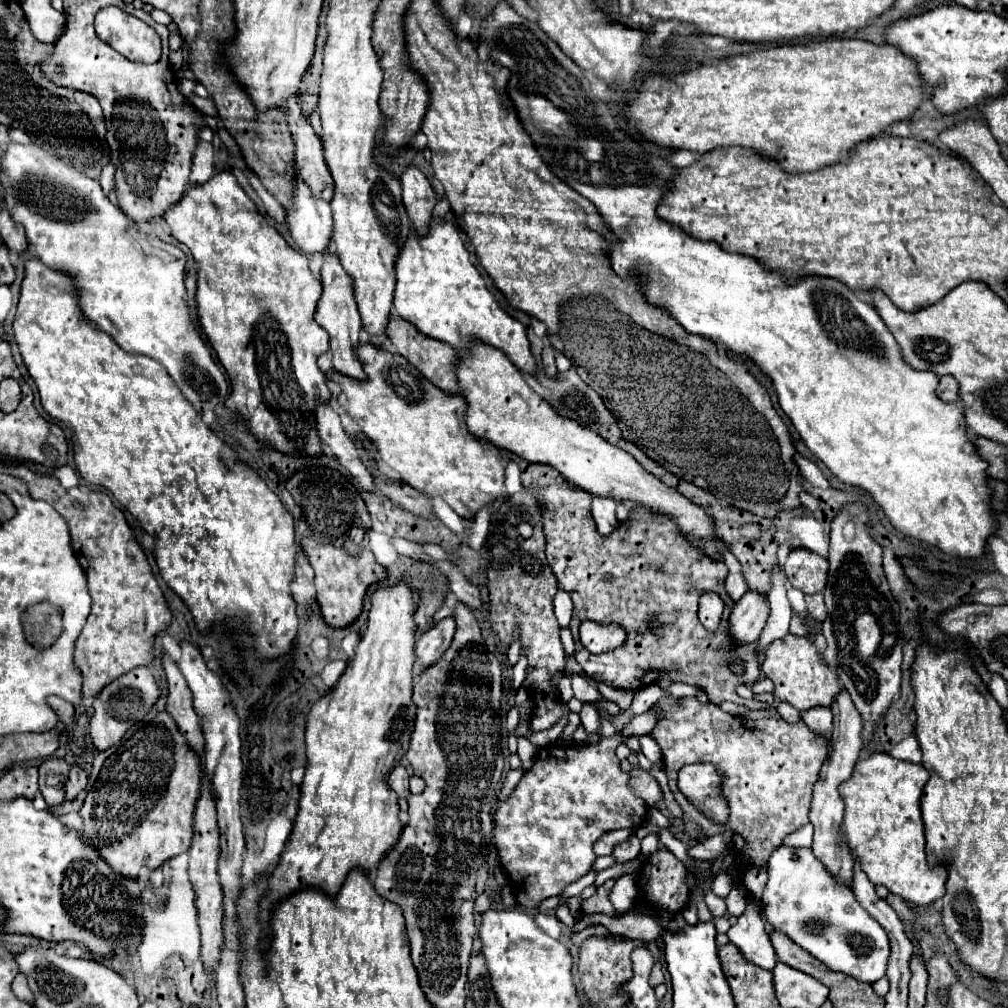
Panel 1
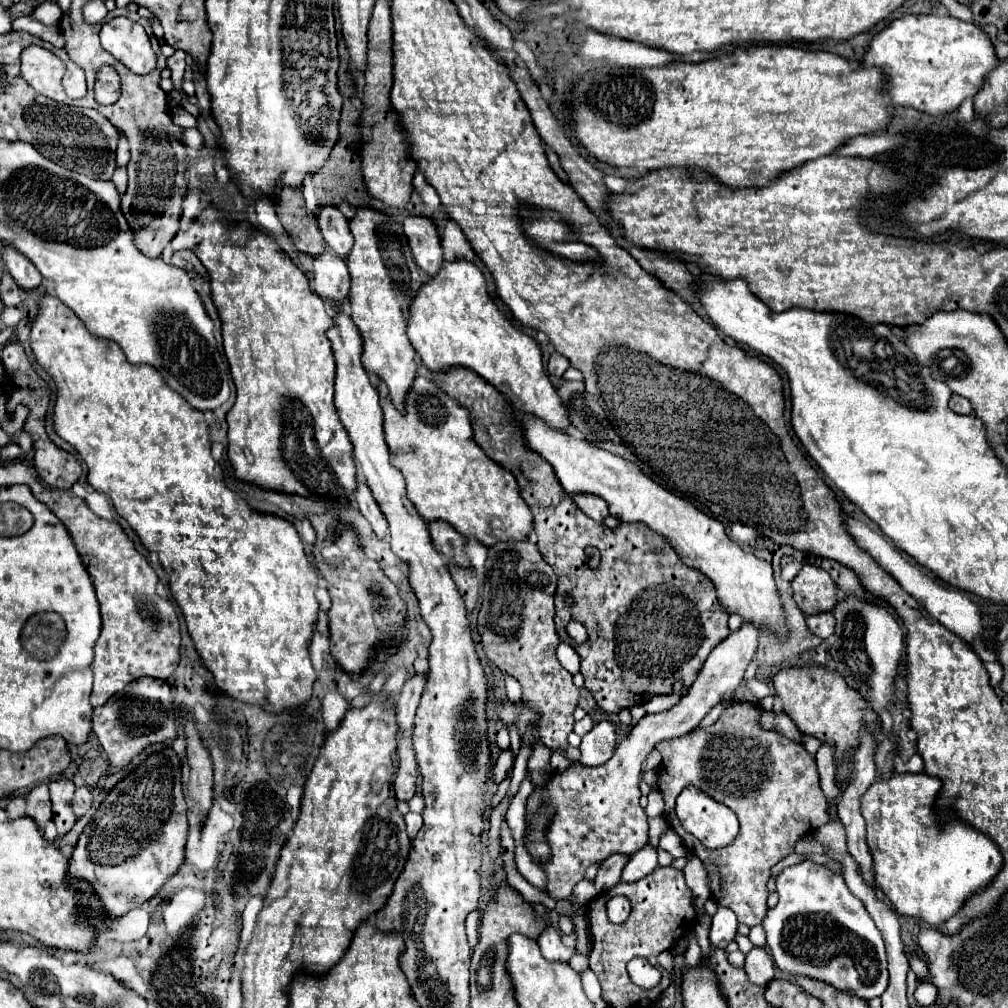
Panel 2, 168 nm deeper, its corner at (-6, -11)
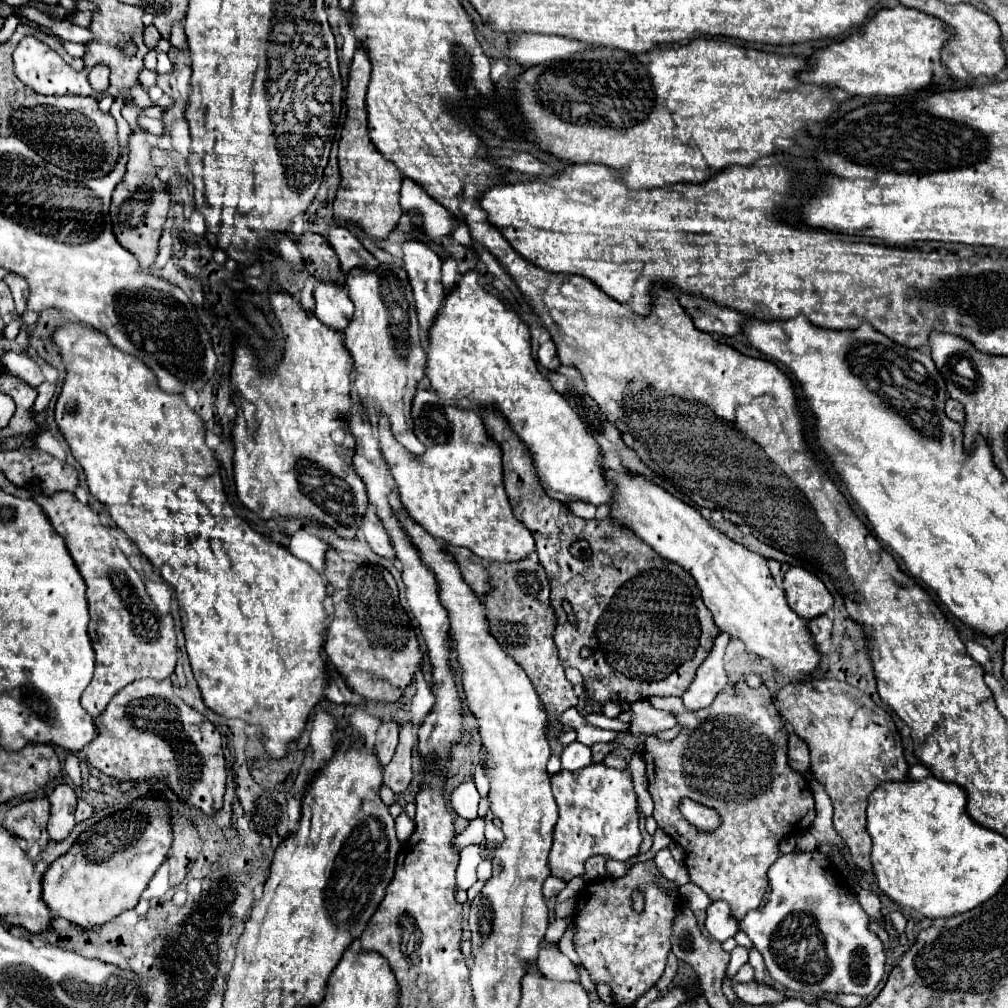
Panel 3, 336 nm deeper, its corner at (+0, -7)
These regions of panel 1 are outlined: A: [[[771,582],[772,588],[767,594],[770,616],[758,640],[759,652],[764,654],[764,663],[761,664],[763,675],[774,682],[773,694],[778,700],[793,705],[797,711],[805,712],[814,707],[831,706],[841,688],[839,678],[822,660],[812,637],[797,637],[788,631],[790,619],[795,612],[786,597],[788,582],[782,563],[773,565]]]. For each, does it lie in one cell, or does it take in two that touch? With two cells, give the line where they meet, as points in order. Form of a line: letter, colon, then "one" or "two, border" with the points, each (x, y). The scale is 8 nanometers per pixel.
A: two, border (788, 633), (780, 638), (776, 638), (764, 652)

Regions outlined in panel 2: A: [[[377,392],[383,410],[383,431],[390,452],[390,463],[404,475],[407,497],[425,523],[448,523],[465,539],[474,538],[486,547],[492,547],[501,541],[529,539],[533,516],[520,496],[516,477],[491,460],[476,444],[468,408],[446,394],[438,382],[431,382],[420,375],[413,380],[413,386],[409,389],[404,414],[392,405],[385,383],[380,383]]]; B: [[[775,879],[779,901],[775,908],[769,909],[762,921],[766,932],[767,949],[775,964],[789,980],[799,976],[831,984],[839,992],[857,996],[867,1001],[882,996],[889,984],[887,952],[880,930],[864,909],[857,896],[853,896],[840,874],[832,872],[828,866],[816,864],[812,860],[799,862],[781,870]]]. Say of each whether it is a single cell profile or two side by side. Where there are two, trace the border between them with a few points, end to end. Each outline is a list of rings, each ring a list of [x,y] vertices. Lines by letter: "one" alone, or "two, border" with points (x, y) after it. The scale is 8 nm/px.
A: one
B: one

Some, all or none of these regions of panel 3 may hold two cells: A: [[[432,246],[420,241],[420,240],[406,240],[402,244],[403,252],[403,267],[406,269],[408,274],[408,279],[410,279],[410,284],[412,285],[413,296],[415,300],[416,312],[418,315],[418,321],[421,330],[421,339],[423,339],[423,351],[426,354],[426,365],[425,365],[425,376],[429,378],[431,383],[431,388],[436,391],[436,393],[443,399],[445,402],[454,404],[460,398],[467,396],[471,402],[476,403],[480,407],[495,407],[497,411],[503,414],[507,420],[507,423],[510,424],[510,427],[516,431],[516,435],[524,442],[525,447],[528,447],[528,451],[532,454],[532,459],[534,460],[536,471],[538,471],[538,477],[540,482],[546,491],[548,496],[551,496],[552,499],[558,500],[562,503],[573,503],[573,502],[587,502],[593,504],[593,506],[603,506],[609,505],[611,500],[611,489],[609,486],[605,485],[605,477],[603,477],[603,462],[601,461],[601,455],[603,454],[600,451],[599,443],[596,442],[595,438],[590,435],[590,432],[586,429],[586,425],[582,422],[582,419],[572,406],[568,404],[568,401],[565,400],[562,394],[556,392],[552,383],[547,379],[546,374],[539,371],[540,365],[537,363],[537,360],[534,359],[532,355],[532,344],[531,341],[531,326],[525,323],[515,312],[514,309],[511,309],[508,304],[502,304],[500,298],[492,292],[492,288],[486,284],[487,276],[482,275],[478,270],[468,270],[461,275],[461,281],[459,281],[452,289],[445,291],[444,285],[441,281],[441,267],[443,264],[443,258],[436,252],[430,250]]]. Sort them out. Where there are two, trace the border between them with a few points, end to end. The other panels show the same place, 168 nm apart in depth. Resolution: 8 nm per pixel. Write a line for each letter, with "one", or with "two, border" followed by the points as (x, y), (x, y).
A: two, border (445, 291), (439, 302), (438, 310), (426, 330), (425, 341)

